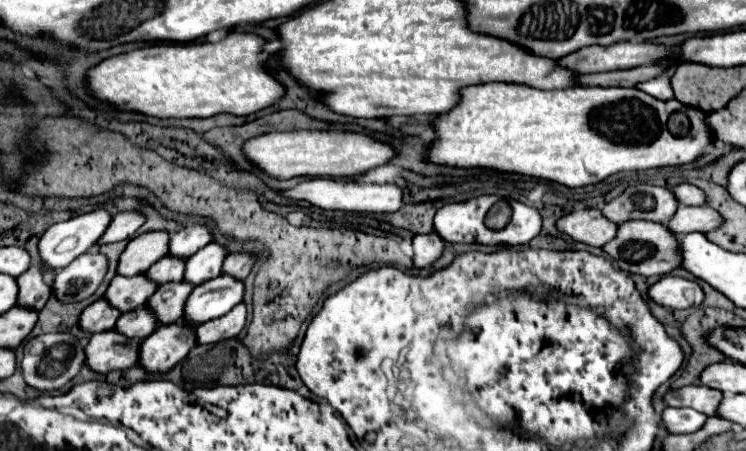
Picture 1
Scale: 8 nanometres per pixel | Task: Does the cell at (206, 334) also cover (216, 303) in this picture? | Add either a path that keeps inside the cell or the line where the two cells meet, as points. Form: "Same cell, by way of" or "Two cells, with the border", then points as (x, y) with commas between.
Two cells, with the border (194, 329), (197, 326), (201, 326), (201, 324), (205, 324), (205, 322), (209, 322), (209, 320), (221, 318), (221, 316), (230, 312), (242, 301)

